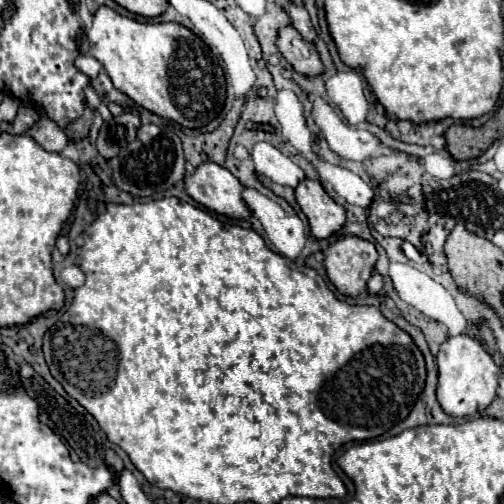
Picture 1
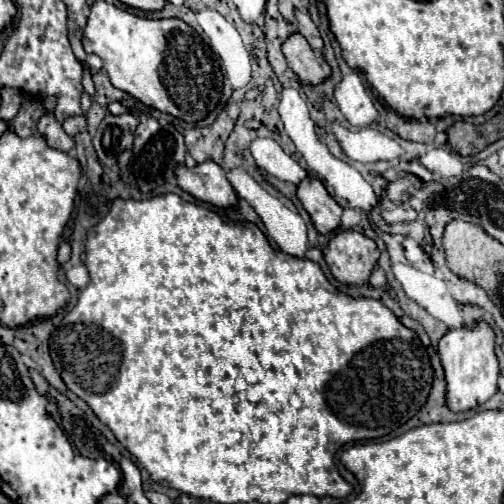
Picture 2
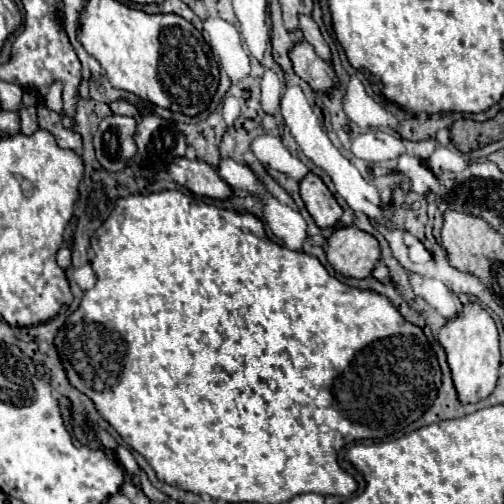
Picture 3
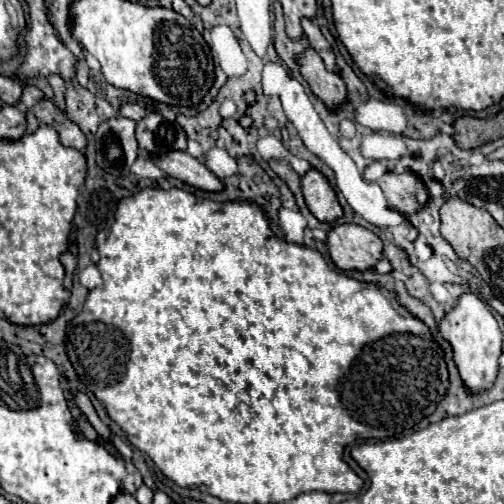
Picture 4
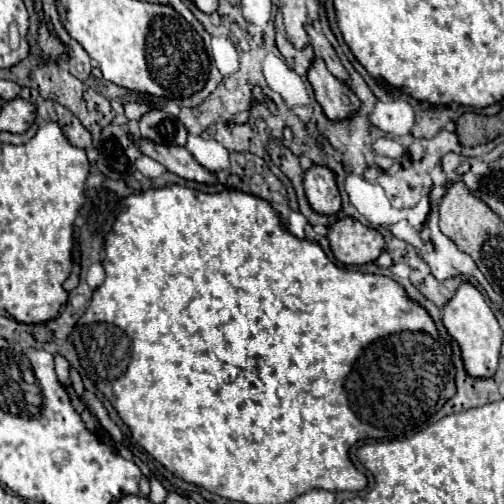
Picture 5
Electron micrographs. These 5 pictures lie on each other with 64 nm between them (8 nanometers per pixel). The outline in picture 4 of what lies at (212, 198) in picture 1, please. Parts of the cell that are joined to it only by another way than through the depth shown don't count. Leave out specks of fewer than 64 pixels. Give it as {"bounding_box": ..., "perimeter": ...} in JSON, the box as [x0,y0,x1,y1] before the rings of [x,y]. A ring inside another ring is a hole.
{"bounding_box":[156,152,224,192],"perimeter":[[[168,152],[168,156],[162,156],[156,160],[156,164],[172,178],[178,178],[180,182],[186,182],[188,186],[206,190],[206,192],[222,192],[224,184],[216,174],[212,174],[204,164],[200,164],[196,158],[188,156],[188,152]]]}

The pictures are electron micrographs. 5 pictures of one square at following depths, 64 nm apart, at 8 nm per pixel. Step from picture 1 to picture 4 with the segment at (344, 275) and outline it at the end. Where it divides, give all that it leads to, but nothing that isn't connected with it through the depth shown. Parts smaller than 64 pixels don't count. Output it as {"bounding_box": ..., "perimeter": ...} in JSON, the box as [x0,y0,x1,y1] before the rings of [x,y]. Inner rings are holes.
{"bounding_box":[328,224,382,272],"perimeter":[[[340,224],[328,232],[328,254],[336,268],[366,272],[382,258],[382,240],[356,224]]]}

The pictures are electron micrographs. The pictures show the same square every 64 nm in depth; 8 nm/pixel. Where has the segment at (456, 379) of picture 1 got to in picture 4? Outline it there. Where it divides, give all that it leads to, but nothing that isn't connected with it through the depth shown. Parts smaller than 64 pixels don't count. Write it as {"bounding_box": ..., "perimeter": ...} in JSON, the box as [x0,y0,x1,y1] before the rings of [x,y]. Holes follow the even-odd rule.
{"bounding_box":[440,294,502,394],"perimeter":[[[476,294],[460,296],[458,304],[442,318],[440,334],[452,346],[452,358],[464,388],[470,394],[490,390],[498,376],[498,358],[502,354],[502,332],[488,306]]]}

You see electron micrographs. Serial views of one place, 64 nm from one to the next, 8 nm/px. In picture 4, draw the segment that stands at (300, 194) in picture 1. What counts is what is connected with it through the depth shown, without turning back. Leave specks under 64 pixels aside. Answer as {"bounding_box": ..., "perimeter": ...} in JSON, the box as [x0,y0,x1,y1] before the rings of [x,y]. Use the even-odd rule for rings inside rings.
{"bounding_box":[302,170,342,224],"perimeter":[[[308,170],[302,176],[302,194],[304,194],[308,210],[320,222],[330,224],[342,216],[342,206],[338,204],[334,190],[330,188],[328,180],[318,170]]]}

